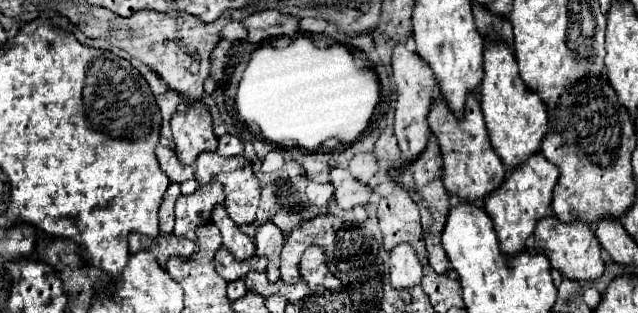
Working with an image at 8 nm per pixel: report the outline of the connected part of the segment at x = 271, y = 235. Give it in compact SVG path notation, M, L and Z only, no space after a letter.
M264 223L256 229L254 235L254 245L256 245L256 255L268 259L268 279L278 281L280 279L280 251L284 245L284 235L274 223Z

